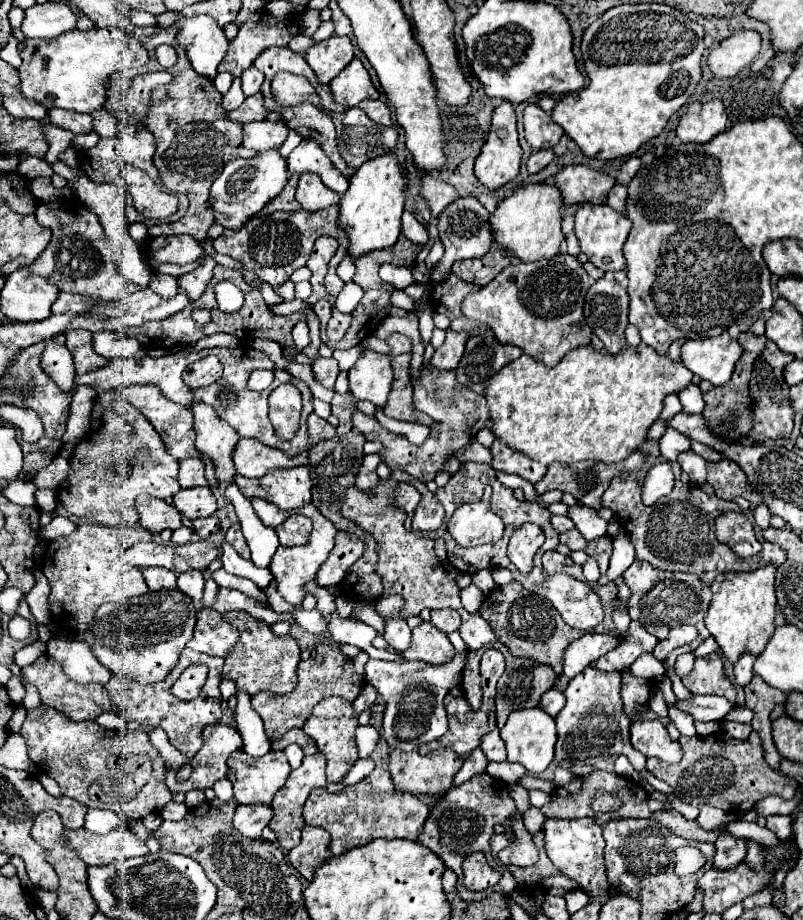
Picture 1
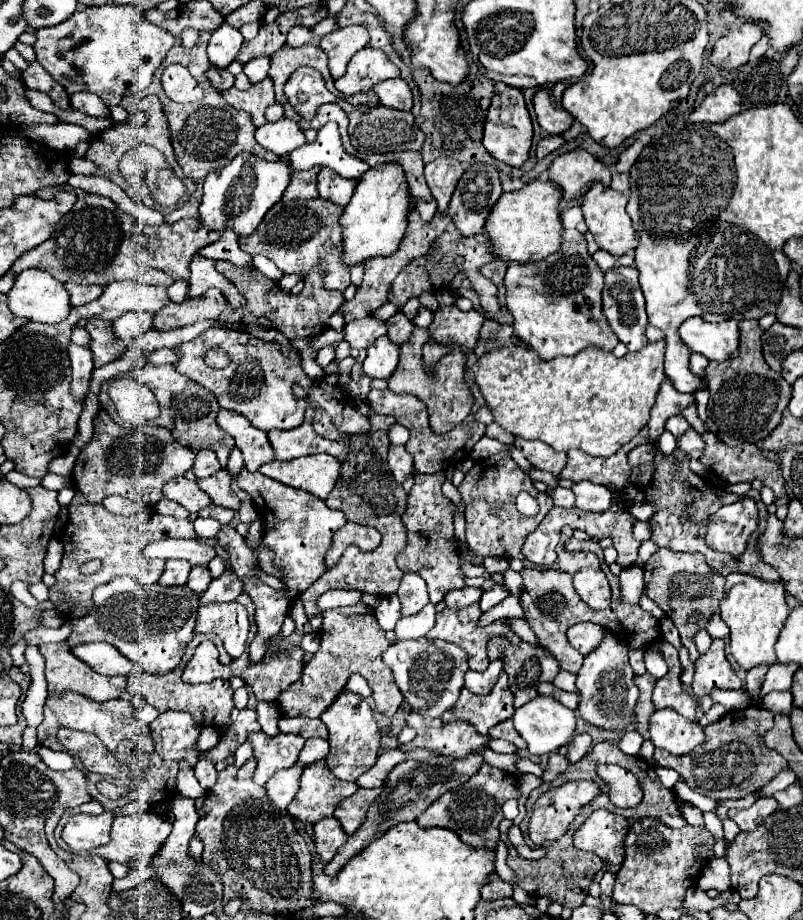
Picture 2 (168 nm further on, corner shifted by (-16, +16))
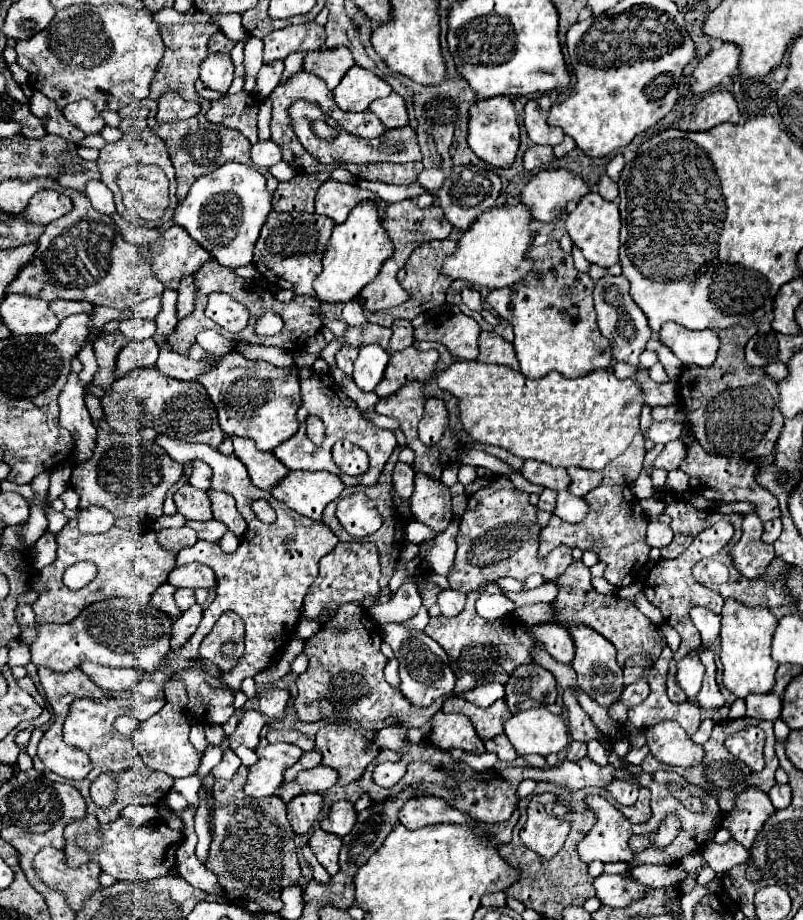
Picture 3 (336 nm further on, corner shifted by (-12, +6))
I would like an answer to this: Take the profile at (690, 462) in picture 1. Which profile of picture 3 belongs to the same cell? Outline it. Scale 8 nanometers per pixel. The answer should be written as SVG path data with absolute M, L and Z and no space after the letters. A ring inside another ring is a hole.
M674 440L664 446L664 450L658 454L654 466L662 468L662 470L676 470L684 458L686 458L686 444L682 440Z

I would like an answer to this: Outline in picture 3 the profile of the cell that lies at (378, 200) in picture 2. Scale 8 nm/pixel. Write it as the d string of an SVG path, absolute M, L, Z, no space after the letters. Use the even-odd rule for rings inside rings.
M372 202L358 204L350 212L348 220L336 224L332 230L332 238L322 258L324 268L320 276L314 280L316 298L320 302L330 302L330 304L354 300L360 294L360 290L376 278L380 266L384 264L384 258L390 258L390 254L392 254L392 240L388 238L388 234L384 234L376 204Z

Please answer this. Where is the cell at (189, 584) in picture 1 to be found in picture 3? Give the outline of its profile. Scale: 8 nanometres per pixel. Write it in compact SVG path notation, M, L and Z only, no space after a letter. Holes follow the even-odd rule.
M176 590L176 592L174 592L174 602L176 602L176 606L178 606L182 612L186 612L186 610L196 602L194 590Z

